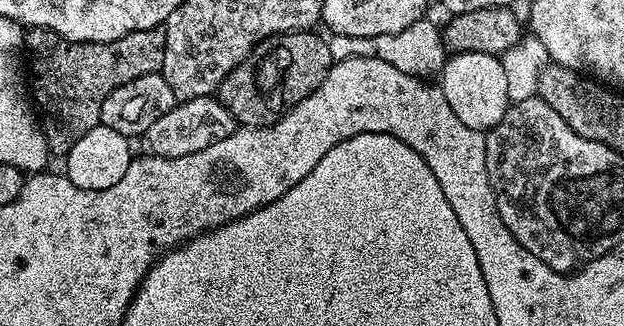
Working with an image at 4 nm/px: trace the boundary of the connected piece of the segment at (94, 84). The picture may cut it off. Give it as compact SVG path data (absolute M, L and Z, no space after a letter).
M157 26L153 29L125 33L125 37L117 37L117 41L82 43L66 39L56 31L44 27L33 27L25 35L25 55L29 60L29 91L41 116L48 152L52 156L65 157L73 149L75 142L80 141L85 133L100 124L101 105L105 105L105 97L109 97L113 89L129 85L129 81L137 81L137 77L158 75L162 72L165 61L165 33L162 26Z

